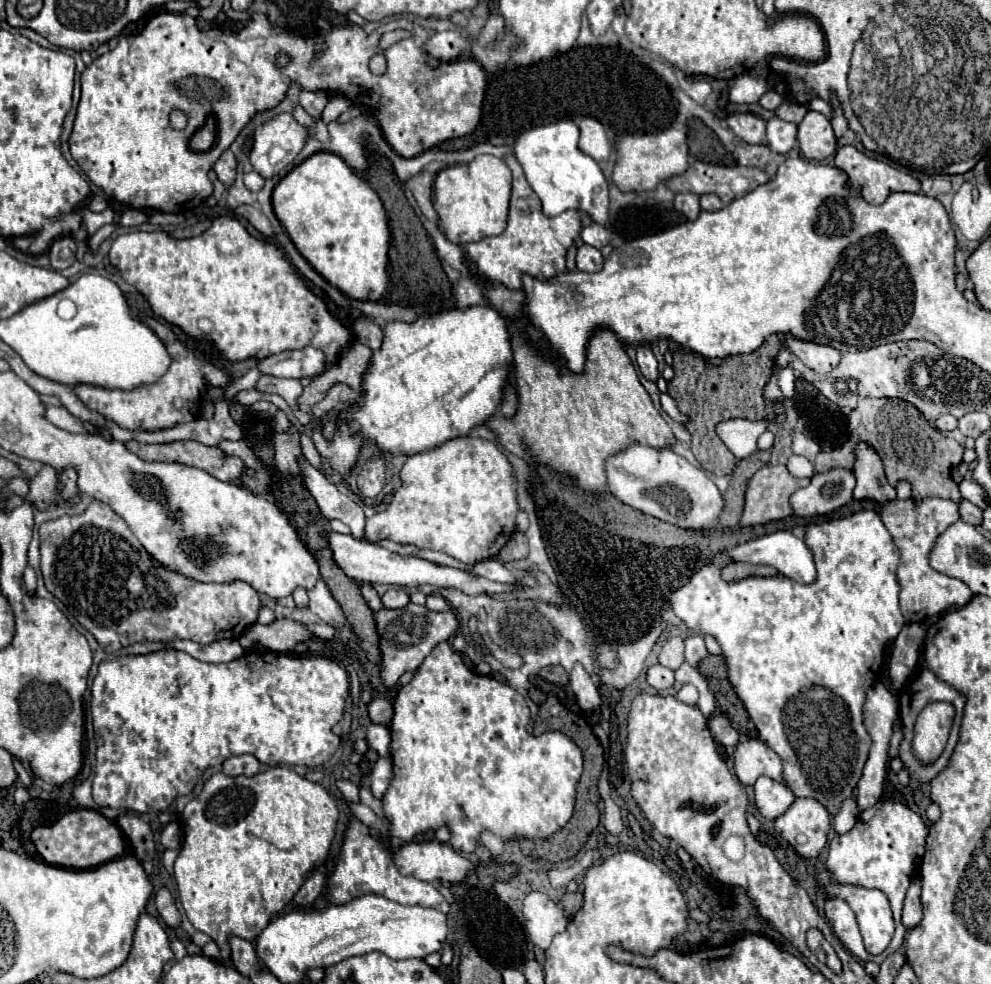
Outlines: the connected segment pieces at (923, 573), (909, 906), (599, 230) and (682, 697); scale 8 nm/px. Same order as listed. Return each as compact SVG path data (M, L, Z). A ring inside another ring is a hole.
M939 497L895 499L883 507L881 521L901 551L901 561L897 567L897 581L901 587L901 591L899 591L901 613L907 621L915 621L917 617L937 615L951 605L963 607L973 597L971 589L961 579L939 573L929 565L929 553L931 553L937 537L949 525L959 521L957 503L953 503L951 499L939 499Z
M915 877L911 881L911 887L907 891L907 897L905 897L905 905L903 905L903 925L907 929L913 929L919 921L921 921L921 879Z
M589 225L589 227L585 227L583 231L581 231L581 239L587 243L587 245L591 245L591 247L597 247L597 249L601 249L601 247L605 247L605 245L609 245L609 241L611 241L611 233L603 227L603 225Z
M683 685L679 691L677 691L677 695L675 695L675 699L677 701L681 701L681 703L685 703L685 705L697 705L697 689L693 687L693 685Z

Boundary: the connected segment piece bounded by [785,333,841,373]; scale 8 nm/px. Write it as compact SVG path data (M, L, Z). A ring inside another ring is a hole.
M785 333L785 343L793 355L797 355L807 367L819 373L831 371L831 367L835 367L835 363L839 363L839 357L841 357L839 351L833 347L819 345L813 341L803 341L789 333Z

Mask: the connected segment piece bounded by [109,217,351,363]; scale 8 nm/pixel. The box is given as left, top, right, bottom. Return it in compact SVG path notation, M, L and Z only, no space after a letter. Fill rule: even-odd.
M233 217L215 219L205 233L191 239L173 239L165 231L135 231L121 235L111 243L109 261L119 269L127 283L135 285L137 291L145 295L159 317L171 325L179 325L191 337L201 339L203 335L197 327L197 321L201 317L209 319L213 323L209 339L229 361L241 361L247 357L263 359L287 349L313 345L323 349L327 359L335 363L339 351L351 343L349 329L333 319L325 303L305 285L295 267L287 261L285 253L269 241L253 239L247 229Z

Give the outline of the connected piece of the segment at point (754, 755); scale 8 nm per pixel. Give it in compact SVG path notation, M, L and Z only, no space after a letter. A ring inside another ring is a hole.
M759 739L741 741L735 747L733 767L735 767L735 775L745 787L753 785L761 775L767 775L779 783L785 783L779 755L775 755L775 751L769 749L765 743L761 743Z

